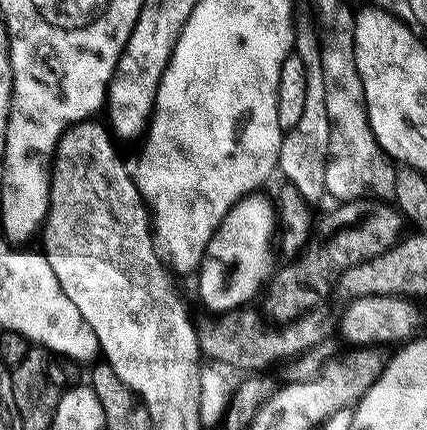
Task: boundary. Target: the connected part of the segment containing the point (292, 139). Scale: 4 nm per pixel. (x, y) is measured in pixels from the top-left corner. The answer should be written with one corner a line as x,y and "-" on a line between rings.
314,28
299,29
295,34
294,56
305,63
305,108
301,110
301,119
297,127
283,134
279,152
278,172
284,173
285,181
296,187
307,203
313,203
325,193
325,167
329,151
329,111
325,111
325,79
321,76
321,55
319,40

